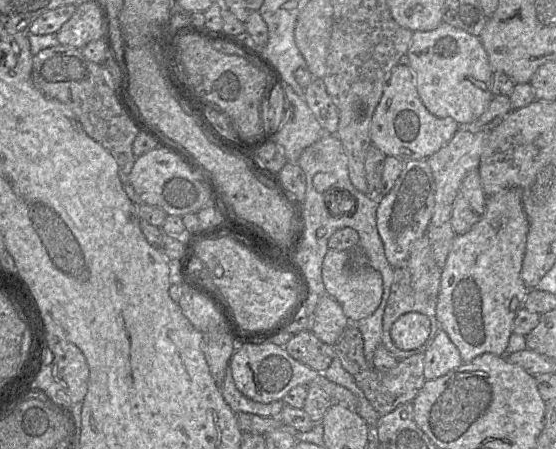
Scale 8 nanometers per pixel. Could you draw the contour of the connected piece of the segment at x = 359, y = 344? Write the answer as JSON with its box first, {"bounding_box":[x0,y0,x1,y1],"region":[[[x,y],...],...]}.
{"bounding_box":[333,324,426,416],"region":[[[352,324],[346,327],[333,348],[343,368],[354,377],[357,385],[363,390],[379,416],[390,413],[401,404],[413,401],[426,382],[424,377],[425,355],[423,353],[399,360],[397,365],[389,371],[376,370],[374,365],[369,364],[365,358],[363,337],[360,330]]]}

